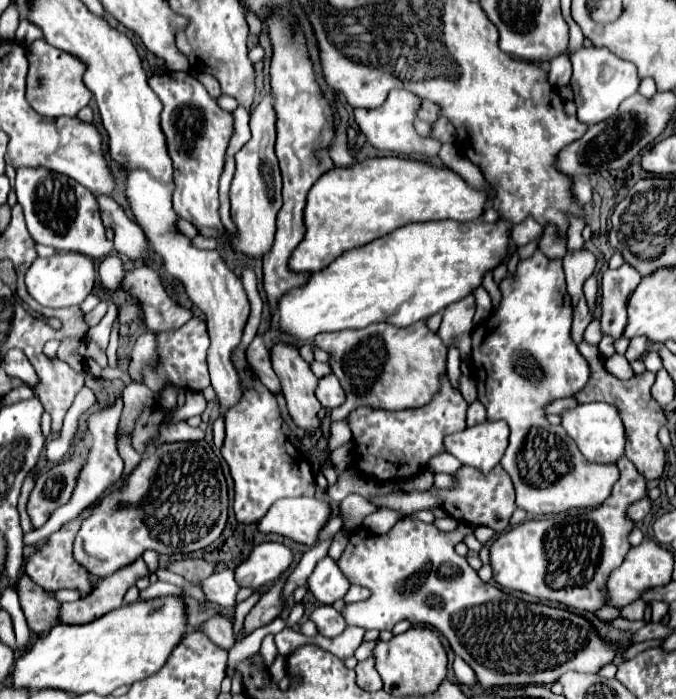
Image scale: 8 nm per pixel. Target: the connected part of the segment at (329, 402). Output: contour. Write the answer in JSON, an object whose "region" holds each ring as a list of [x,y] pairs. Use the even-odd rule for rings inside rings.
{"region":[[[327,375],[327,377],[319,379],[319,385],[317,385],[315,393],[317,393],[319,403],[327,411],[331,411],[331,409],[335,409],[335,407],[345,403],[345,391],[343,391],[339,379],[335,379],[335,375]]]}

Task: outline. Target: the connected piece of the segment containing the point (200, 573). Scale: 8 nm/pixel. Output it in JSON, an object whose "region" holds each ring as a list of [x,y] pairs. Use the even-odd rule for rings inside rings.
{"region":[[[187,559],[187,561],[171,563],[169,569],[183,575],[187,581],[203,581],[215,571],[215,565],[207,561],[199,561],[199,559]]]}

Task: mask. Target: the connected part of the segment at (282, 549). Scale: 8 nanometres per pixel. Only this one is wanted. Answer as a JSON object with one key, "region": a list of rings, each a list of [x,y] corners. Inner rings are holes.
{"region":[[[261,543],[257,545],[245,563],[235,569],[235,581],[239,587],[259,589],[273,583],[293,563],[293,553],[283,543]]]}

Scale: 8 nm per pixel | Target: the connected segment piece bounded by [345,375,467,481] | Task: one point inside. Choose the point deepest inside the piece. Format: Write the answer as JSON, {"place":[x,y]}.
{"place":[389,444]}

